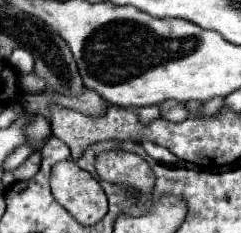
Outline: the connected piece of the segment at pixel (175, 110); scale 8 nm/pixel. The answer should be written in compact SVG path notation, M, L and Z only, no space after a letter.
M167 100L159 108L161 108L161 118L165 118L169 122L183 122L189 116L185 106L177 100Z

